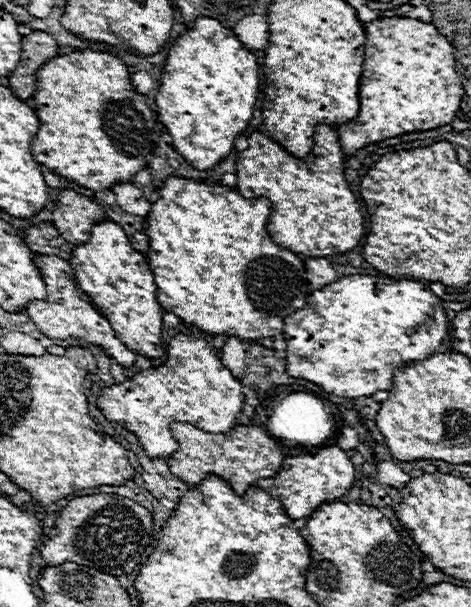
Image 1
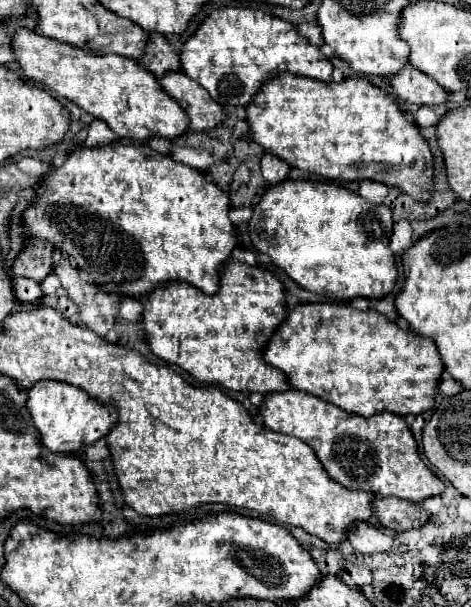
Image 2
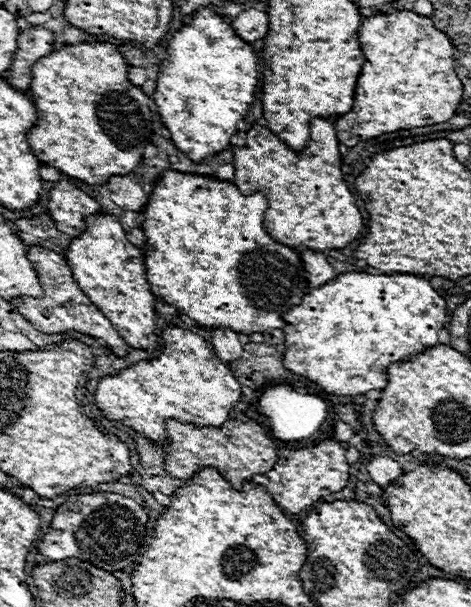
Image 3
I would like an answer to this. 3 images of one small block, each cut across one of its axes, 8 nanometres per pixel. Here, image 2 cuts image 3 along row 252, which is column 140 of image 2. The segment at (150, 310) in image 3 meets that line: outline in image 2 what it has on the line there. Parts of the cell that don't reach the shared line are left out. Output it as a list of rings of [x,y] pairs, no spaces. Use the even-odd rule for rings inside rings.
[[[26,28],[16,32],[12,48],[28,78],[42,82],[54,94],[72,100],[94,118],[104,120],[118,138],[136,142],[148,142],[152,138],[174,140],[188,132],[190,118],[178,102],[162,90],[154,74],[132,58],[120,58],[118,54],[90,54],[64,42],[38,36]]]

